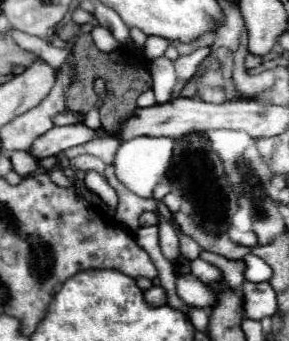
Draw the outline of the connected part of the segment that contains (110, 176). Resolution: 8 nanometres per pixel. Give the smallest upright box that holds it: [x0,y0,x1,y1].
[104,165,156,233]

